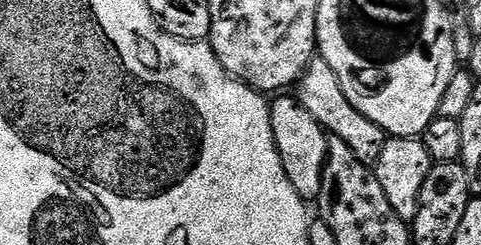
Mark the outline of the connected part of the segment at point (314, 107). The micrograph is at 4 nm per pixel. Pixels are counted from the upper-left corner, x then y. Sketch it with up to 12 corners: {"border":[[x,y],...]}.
{"border":[[314,57],[296,98],[370,169],[387,138]]}

